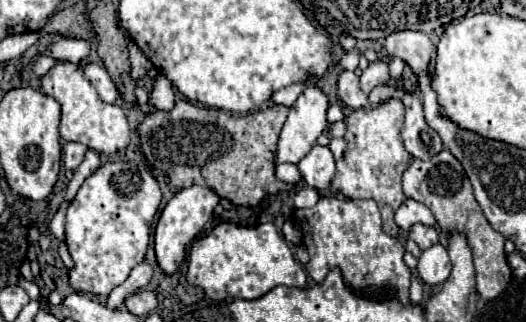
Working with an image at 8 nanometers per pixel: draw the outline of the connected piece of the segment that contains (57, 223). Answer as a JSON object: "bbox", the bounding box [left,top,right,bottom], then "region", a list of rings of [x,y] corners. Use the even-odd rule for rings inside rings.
{"bbox":[48,200,70,241],"region":[[[64,200],[48,223],[50,233],[59,241],[65,240],[65,215],[70,202]]]}

